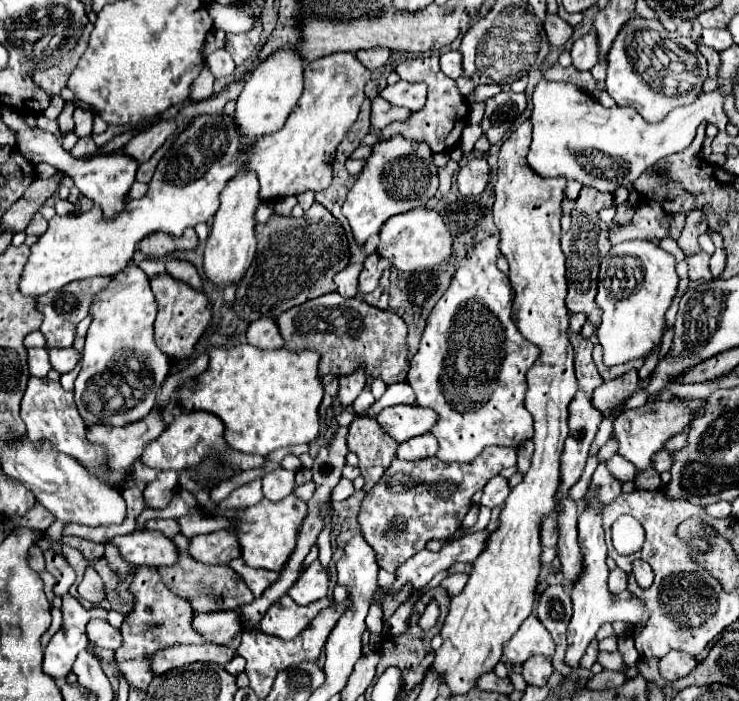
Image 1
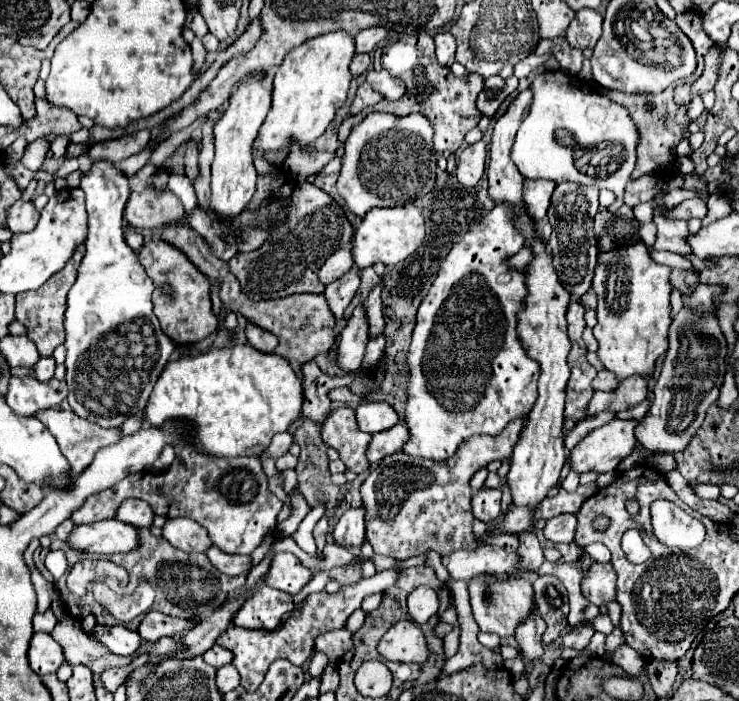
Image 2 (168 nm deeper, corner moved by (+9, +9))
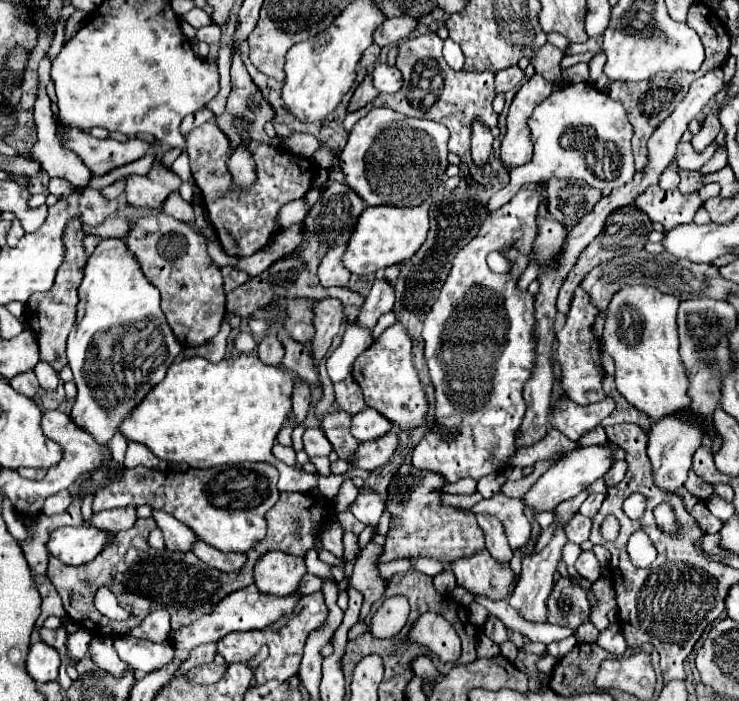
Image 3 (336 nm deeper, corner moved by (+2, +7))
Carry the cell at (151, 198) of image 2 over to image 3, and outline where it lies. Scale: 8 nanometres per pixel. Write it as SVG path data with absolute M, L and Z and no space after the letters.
M153 164L153 170L145 176L129 176L125 186L127 204L135 208L161 208L171 192L177 192L181 180L161 164Z

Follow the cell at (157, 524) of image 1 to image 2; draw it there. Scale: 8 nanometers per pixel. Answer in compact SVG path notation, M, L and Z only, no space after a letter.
M130 498L130 500L124 500L118 506L114 518L120 520L120 522L124 522L124 524L130 524L134 528L150 528L154 512L148 506L148 502L138 500L138 498Z

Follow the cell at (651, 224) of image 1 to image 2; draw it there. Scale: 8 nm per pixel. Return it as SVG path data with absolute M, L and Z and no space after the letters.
M696 198L696 200L686 200L674 210L668 210L670 218L680 218L680 220L690 220L690 218L704 218L706 216L706 202Z

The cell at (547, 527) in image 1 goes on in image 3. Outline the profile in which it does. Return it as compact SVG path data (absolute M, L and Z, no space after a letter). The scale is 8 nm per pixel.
M577 514L577 516L573 516L573 522L569 522L569 526L565 526L565 536L569 542L583 544L589 538L589 530L591 530L591 520L585 518L583 514Z

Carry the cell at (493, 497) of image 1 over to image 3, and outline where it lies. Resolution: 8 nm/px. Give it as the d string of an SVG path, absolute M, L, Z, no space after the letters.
M477 514L477 522L485 534L485 546L493 554L493 558L499 562L509 562L513 552L507 542L503 524L495 516L489 516L489 514Z

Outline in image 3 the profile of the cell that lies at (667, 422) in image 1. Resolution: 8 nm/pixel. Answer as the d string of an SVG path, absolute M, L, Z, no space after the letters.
M595 444L595 446L577 446L573 452L569 452L567 456L563 456L555 466L551 466L533 486L531 490L523 496L527 506L531 510L551 510L555 508L559 502L569 500L573 496L577 496L581 490L585 490L589 484L593 484L597 478L605 478L605 474L609 472L609 468L613 466L613 452L617 450L617 444Z

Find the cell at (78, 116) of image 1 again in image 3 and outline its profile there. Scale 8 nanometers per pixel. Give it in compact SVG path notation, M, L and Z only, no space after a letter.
M51 178L49 182L49 192L55 194L57 198L65 198L67 194L73 192L73 186L65 178Z

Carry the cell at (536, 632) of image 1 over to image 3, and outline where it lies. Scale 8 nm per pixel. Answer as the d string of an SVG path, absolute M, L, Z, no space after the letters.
M481 550L473 558L461 558L453 562L451 568L457 576L459 586L489 600L505 600L515 580L511 566L501 566L501 562L497 564L487 550Z

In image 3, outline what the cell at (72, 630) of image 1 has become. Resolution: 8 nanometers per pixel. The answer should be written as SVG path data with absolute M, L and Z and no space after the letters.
M35 642L29 650L27 656L27 672L29 676L35 678L37 684L57 680L59 676L59 666L61 666L61 656L53 646L45 642Z

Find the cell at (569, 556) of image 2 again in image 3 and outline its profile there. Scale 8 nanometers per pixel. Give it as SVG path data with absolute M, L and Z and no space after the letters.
M583 550L581 552L575 562L575 568L577 568L577 572L579 572L583 578L587 578L587 580L591 580L591 582L599 579L599 576L601 576L604 571L601 570L601 564L598 562L592 550Z

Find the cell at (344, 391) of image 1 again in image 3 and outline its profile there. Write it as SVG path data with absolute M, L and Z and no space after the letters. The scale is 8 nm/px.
M377 278L373 282L369 296L365 298L365 304L361 306L357 322L361 322L361 326L369 326L369 330L373 330L379 316L385 312L391 312L393 302L395 302L393 286L389 282L385 282L383 278Z

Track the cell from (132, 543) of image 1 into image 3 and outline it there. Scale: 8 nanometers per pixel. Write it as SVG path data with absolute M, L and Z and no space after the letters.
M63 526L51 532L47 548L61 562L79 566L91 562L101 550L105 550L109 540L111 536L95 526Z

